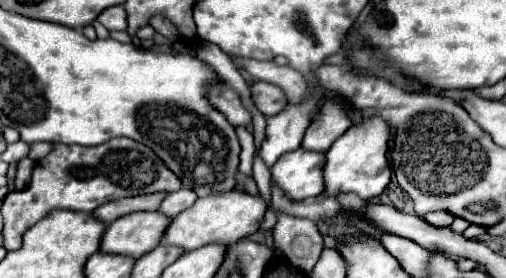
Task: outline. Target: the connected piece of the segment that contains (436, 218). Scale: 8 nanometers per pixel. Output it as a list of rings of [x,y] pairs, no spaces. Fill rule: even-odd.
[[[437,211],[426,214],[424,219],[436,227],[447,227],[454,221],[455,216],[446,211]]]

